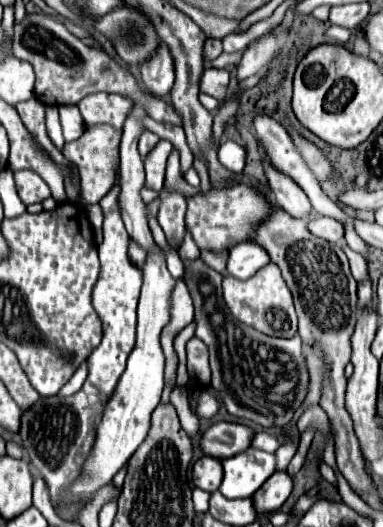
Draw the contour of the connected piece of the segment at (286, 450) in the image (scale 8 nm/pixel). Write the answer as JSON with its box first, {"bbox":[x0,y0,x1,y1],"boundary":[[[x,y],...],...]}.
{"bbox":[276,440,296,470],"boundary":[[[294,440],[284,442],[284,444],[276,450],[276,470],[286,470],[286,466],[290,464],[290,460],[292,460],[294,454],[296,454]]]}

